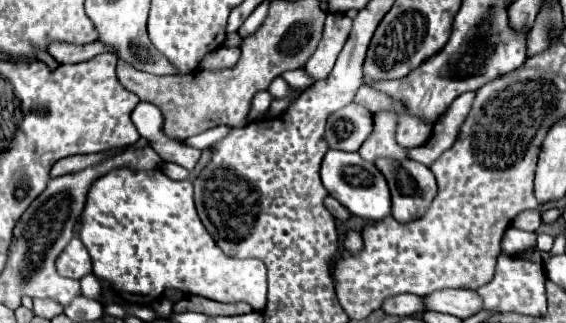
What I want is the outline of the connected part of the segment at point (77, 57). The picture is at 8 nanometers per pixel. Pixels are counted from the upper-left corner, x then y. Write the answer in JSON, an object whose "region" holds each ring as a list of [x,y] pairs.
{"region":[[[55,44],[51,46],[51,56],[59,62],[59,64],[77,64],[77,62],[85,62],[91,60],[93,56],[101,54],[105,50],[105,46],[99,44],[85,44],[85,46],[67,46],[67,44]]]}

